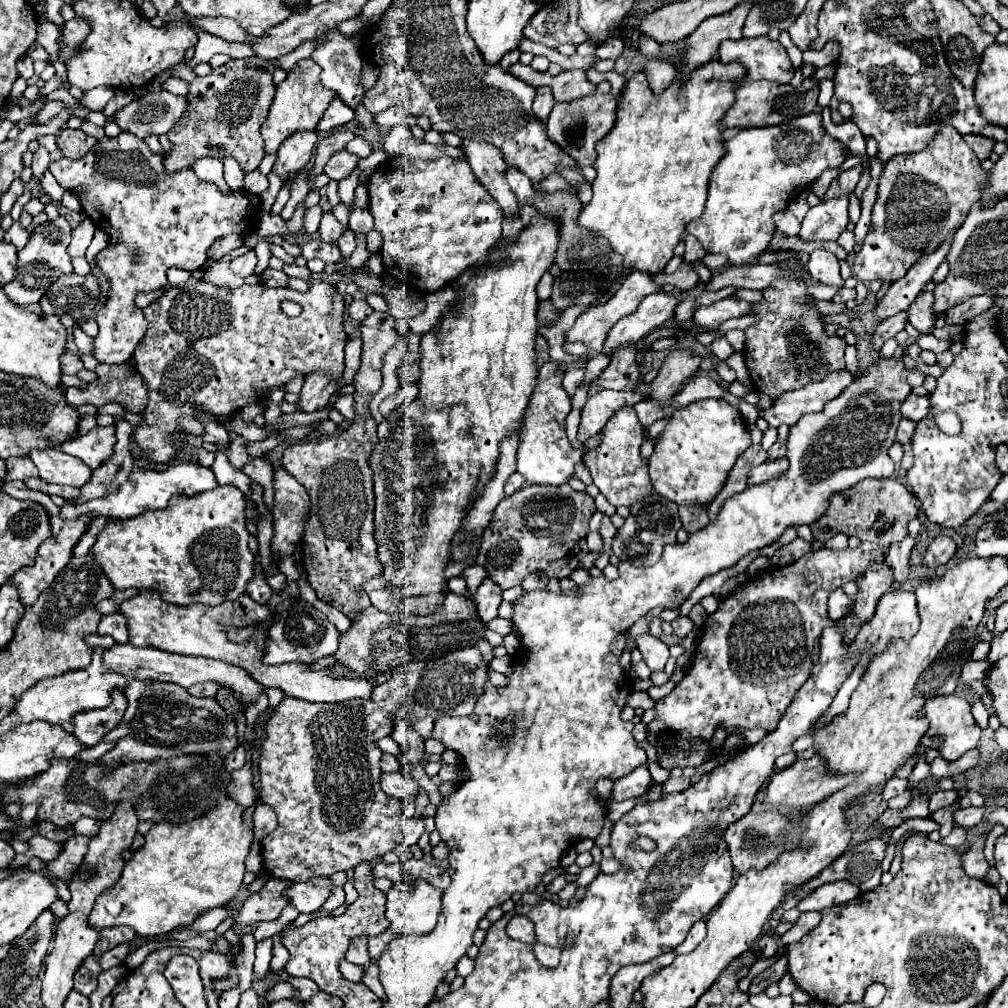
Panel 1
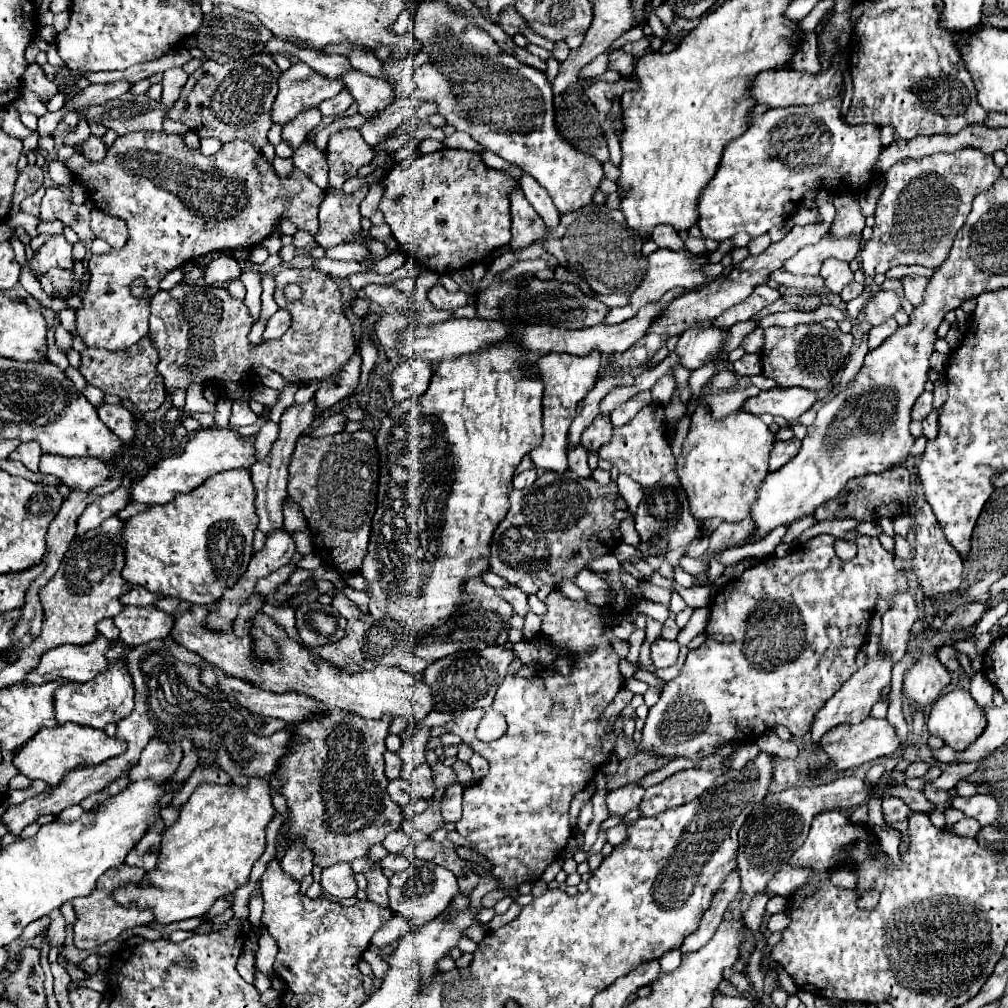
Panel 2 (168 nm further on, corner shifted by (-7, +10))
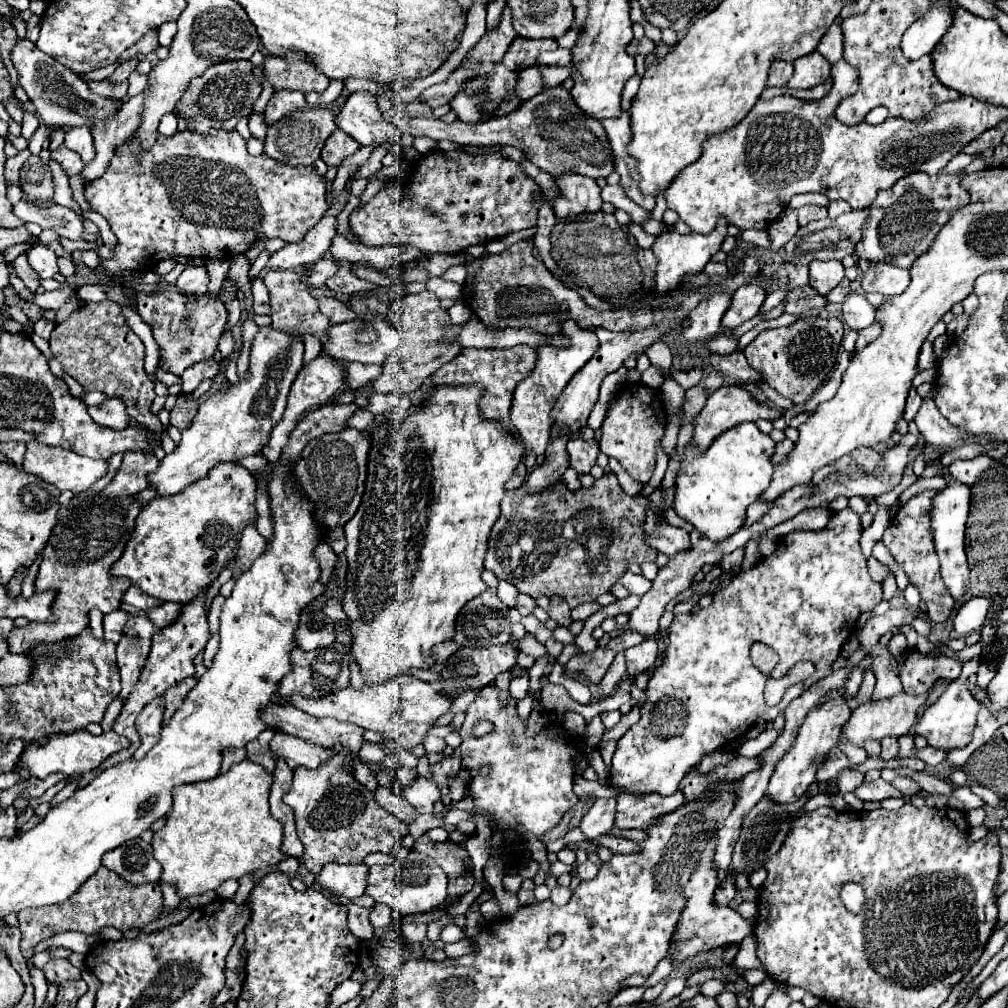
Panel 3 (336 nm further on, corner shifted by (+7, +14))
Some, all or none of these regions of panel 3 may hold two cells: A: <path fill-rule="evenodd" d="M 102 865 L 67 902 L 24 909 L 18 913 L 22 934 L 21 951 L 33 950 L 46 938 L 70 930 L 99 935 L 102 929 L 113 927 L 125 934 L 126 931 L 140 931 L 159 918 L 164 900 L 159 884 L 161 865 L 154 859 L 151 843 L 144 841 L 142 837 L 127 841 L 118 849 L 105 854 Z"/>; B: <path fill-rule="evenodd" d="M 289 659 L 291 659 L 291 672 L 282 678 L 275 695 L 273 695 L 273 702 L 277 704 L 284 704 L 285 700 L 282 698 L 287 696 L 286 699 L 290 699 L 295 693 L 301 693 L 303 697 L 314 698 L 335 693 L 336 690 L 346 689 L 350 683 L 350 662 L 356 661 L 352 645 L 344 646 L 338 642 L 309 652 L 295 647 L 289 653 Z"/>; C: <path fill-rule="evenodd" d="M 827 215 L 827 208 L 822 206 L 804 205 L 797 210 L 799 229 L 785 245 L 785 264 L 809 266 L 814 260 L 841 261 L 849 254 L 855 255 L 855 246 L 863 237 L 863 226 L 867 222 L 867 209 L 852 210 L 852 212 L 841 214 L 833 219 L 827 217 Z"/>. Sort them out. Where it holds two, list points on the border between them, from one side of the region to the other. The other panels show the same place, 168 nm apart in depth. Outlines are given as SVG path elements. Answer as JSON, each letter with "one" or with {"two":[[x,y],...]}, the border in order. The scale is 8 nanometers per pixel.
{"A":{"two":[[103,866],[115,871],[134,884],[158,883]]},"B":"one","C":{"two":[[826,217],[813,219],[799,227]]}}

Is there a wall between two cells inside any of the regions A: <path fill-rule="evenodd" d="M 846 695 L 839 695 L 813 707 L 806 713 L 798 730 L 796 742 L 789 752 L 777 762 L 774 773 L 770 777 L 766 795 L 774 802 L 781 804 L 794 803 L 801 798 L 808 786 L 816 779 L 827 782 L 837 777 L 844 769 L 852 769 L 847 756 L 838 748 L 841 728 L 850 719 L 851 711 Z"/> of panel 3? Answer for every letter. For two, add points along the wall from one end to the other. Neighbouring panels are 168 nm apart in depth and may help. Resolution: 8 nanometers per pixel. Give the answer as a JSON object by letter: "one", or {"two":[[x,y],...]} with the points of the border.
{"A":{"two":[[836,746],[827,754],[815,770],[815,778]]}}

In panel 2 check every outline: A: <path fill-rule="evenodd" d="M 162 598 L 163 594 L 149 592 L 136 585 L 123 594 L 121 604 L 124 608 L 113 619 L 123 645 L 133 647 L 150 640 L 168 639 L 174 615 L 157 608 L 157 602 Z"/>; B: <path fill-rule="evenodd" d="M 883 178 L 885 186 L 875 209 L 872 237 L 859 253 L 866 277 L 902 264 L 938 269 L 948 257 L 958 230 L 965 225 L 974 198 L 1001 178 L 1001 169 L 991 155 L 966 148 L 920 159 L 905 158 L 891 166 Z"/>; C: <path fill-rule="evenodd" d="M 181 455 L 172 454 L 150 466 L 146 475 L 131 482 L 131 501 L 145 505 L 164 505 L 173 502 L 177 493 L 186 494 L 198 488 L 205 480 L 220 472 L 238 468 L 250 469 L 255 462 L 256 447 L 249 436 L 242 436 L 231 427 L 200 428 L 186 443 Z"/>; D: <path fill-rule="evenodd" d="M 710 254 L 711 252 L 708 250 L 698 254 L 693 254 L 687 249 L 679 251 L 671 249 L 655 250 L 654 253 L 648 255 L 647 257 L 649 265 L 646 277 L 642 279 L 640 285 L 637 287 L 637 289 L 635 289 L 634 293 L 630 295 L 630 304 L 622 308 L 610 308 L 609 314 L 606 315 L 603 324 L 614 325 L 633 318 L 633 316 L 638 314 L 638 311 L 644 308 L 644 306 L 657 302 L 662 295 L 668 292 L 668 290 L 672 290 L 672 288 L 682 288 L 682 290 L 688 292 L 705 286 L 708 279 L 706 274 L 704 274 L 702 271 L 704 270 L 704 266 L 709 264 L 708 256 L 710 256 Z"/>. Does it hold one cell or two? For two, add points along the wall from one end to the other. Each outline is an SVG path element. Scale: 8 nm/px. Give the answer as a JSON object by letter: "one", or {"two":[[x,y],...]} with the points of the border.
{"A":{"two":[[124,605],[140,606],[156,605]]},"B":"one","C":"one","D":"one"}

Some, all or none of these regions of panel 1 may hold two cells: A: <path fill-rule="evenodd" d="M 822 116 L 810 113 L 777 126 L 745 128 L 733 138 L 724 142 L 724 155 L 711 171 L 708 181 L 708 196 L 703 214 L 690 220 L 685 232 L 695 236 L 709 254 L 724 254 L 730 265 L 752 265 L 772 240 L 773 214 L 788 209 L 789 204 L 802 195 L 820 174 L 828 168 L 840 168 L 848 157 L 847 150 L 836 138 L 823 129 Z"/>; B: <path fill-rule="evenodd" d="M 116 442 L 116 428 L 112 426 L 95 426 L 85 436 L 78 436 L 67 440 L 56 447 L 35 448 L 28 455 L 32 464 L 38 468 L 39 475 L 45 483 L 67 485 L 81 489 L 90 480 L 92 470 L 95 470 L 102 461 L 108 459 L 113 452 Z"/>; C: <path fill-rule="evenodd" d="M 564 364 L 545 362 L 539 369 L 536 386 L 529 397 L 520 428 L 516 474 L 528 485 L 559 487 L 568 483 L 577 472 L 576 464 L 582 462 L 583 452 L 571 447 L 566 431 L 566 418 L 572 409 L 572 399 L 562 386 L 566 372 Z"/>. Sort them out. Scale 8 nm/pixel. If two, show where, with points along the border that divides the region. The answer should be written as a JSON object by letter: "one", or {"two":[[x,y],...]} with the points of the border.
{"A":"one","B":{"two":[[56,446],[75,456],[92,469]]},"C":"one"}

